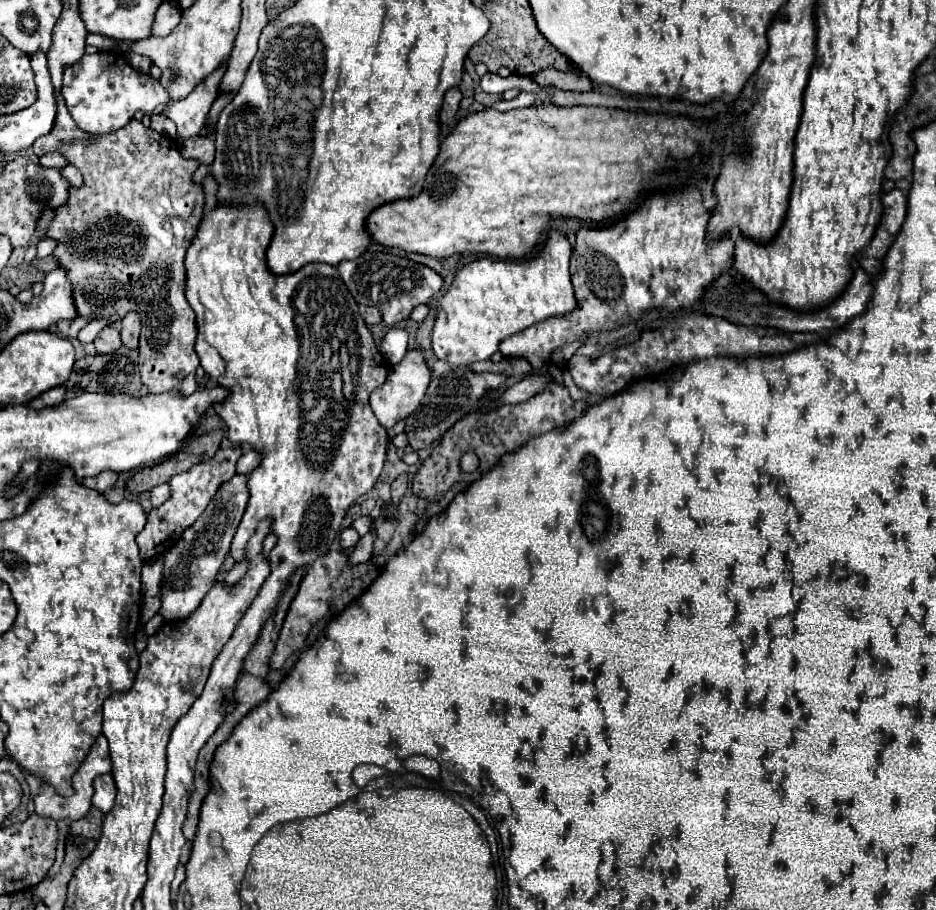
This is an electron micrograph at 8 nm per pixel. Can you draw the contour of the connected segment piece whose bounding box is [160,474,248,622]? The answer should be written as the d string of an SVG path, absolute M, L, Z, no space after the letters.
M236 474L232 480L224 482L216 498L208 504L204 514L190 526L178 544L166 552L164 556L164 580L162 580L162 608L160 614L166 620L184 620L188 614L198 610L200 600L204 600L204 594L214 586L214 582L220 576L220 568L224 564L226 554L230 552L230 544L234 538L234 532L242 520L242 514L246 510L248 502L248 476Z

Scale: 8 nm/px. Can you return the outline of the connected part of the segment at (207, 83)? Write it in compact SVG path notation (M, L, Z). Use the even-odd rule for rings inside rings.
M224 64L212 76L208 76L200 86L196 86L192 94L168 106L164 116L168 116L176 124L178 128L176 140L200 136L200 130L204 128L204 122L206 122L206 114L218 96L216 88L218 88L222 74L224 74Z

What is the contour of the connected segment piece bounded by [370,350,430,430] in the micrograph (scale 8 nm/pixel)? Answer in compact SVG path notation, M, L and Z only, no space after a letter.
M418 350L406 352L404 360L390 368L386 382L370 394L370 406L372 406L378 422L388 430L388 428L394 428L396 422L408 418L408 414L412 414L420 406L420 402L426 394L428 382L430 382L430 370L426 366L424 356Z

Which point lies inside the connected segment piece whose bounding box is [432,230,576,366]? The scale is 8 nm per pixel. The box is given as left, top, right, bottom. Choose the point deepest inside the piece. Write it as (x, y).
(488, 301)

